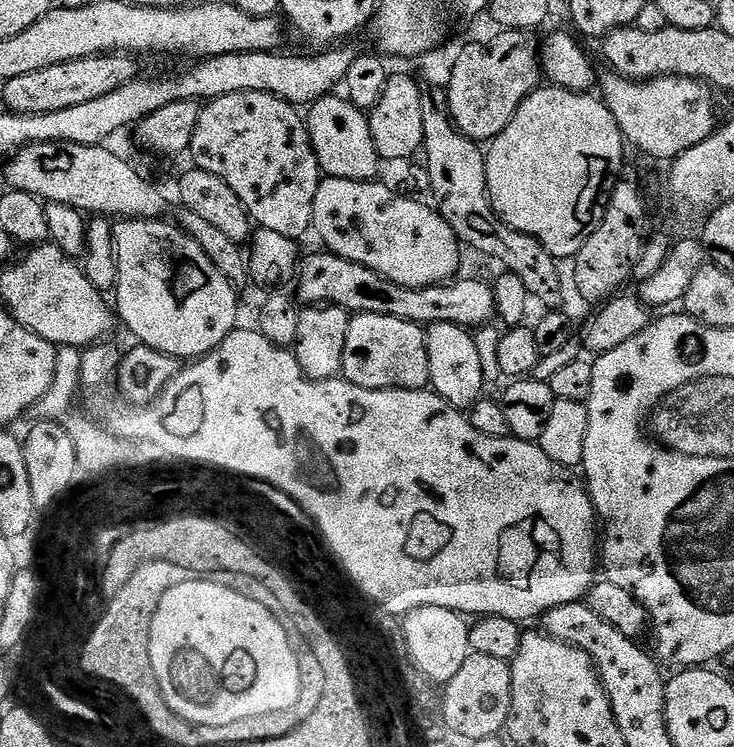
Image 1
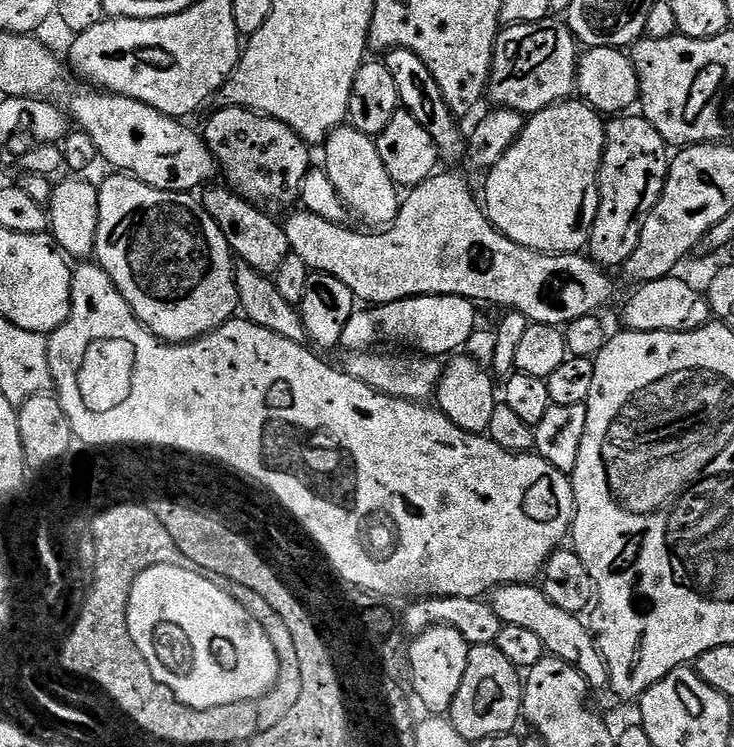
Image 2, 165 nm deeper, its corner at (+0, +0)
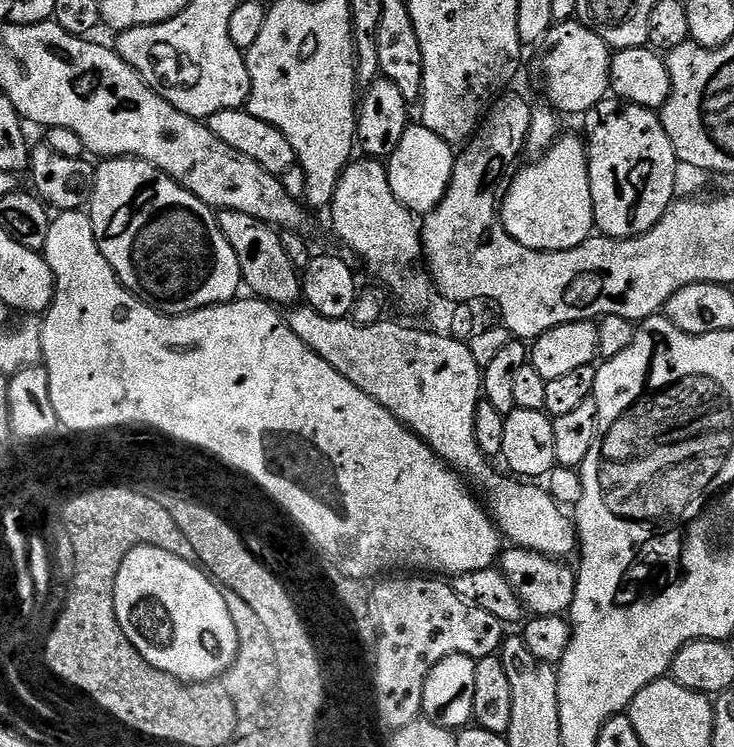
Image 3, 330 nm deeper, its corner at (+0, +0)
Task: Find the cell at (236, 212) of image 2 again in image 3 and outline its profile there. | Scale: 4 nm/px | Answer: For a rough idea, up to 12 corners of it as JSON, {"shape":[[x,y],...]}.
{"shape":[[221,211],[253,297],[292,306],[302,276],[281,233],[258,218]]}

